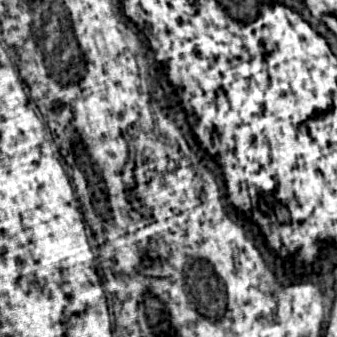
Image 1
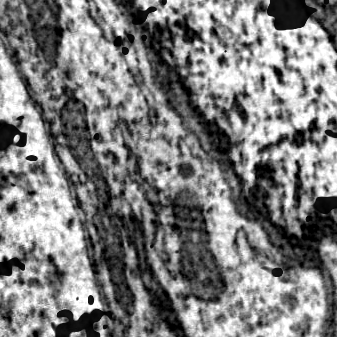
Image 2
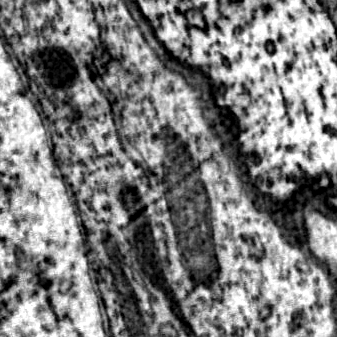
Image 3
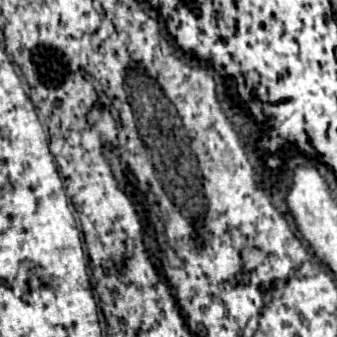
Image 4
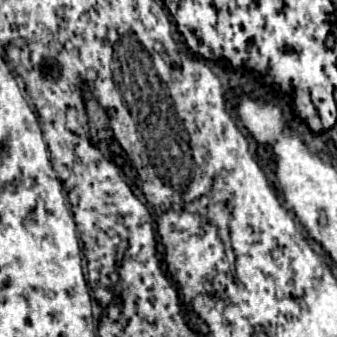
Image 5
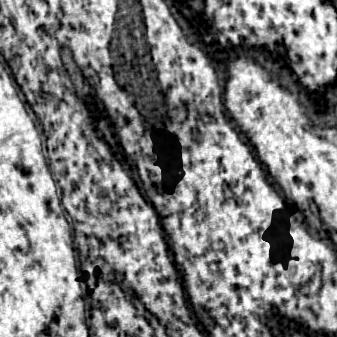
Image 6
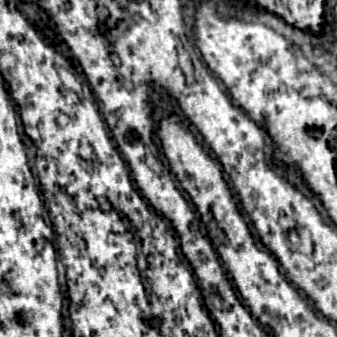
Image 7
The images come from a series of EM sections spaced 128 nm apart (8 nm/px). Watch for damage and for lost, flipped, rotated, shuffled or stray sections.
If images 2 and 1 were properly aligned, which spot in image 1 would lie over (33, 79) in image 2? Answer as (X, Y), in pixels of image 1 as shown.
(33, 79)

